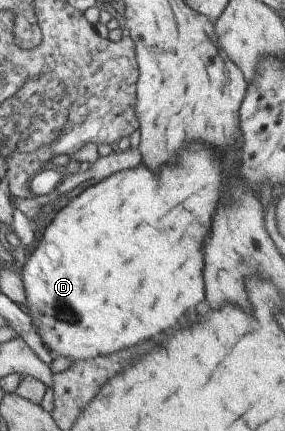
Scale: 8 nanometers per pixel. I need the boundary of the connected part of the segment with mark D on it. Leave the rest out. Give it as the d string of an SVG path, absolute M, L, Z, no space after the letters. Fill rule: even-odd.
M190 144L176 154L176 162L162 164L154 174L141 162L136 166L109 174L106 178L87 186L62 206L46 225L44 232L27 257L21 258L16 265L25 290L28 316L32 319L41 341L49 348L53 358L66 357L72 362L82 362L98 355L109 355L122 348L130 348L166 328L172 328L180 314L204 300L202 288L202 238L210 232L210 222L218 204L218 198L226 184L226 170L222 168L222 156L204 144Z

